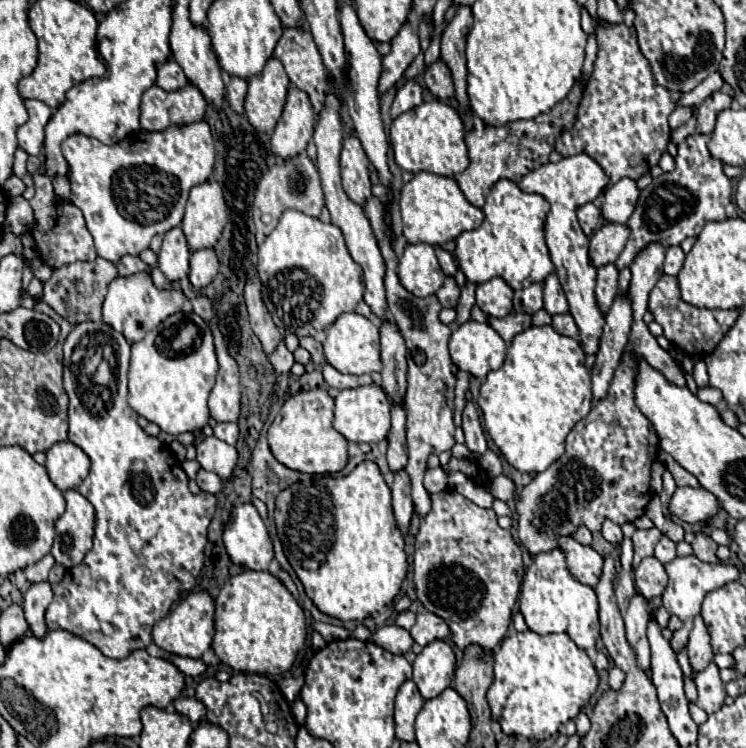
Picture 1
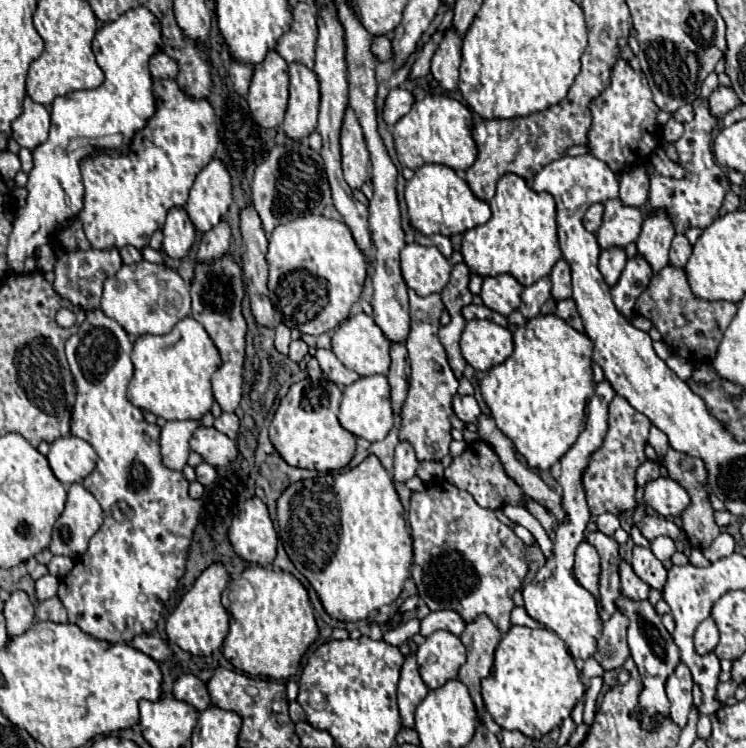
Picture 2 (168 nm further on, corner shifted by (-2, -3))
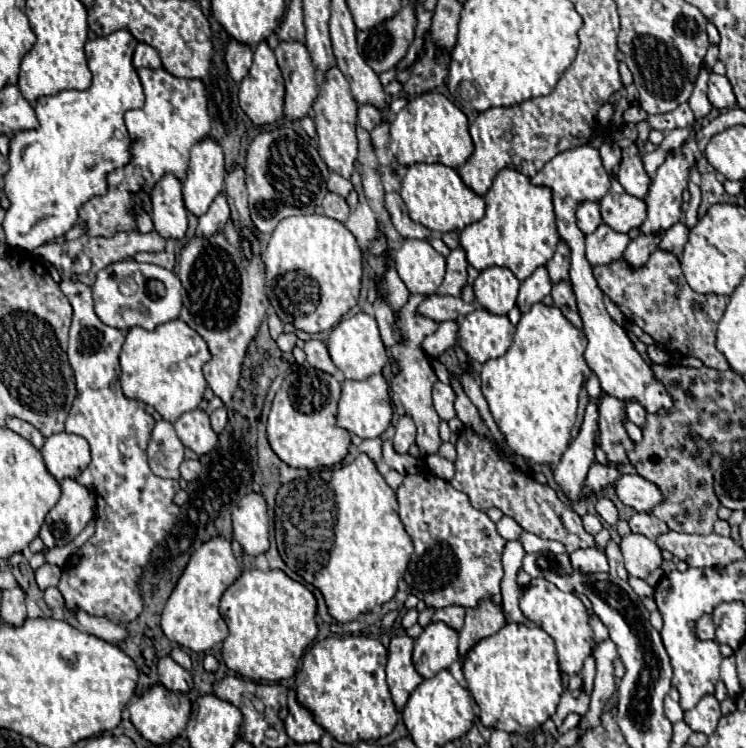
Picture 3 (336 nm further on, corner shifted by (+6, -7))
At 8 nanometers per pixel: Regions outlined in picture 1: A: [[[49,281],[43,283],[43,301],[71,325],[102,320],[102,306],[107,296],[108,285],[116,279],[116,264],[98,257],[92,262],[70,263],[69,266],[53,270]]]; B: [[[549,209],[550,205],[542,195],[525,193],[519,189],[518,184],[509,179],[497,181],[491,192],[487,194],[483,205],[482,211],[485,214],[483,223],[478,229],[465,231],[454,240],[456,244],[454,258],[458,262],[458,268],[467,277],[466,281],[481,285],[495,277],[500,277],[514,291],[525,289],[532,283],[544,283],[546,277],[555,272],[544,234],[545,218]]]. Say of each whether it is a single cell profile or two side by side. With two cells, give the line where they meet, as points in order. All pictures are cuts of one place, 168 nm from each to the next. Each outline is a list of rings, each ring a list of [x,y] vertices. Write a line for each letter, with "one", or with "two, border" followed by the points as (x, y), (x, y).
A: one
B: one

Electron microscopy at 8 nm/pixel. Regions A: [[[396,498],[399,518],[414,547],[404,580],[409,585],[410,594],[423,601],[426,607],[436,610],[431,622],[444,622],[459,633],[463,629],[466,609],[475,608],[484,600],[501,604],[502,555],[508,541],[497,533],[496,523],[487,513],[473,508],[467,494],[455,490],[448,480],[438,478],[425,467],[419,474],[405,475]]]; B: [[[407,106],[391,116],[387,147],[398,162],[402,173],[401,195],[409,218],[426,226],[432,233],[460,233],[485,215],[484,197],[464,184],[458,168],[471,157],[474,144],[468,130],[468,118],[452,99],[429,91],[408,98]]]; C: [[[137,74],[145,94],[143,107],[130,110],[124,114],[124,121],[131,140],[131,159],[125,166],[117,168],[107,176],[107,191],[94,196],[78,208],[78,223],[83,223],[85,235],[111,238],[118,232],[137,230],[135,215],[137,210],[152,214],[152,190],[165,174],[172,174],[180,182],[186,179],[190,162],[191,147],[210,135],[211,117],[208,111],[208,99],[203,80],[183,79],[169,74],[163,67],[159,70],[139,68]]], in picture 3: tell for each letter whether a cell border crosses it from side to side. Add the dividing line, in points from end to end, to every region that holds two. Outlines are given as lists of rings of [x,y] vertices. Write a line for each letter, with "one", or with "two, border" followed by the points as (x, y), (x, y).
A: two, border (466, 608), (461, 605), (448, 605), (436, 610)
B: two, border (404, 169), (413, 163), (436, 162), (443, 163), (457, 170)
C: one

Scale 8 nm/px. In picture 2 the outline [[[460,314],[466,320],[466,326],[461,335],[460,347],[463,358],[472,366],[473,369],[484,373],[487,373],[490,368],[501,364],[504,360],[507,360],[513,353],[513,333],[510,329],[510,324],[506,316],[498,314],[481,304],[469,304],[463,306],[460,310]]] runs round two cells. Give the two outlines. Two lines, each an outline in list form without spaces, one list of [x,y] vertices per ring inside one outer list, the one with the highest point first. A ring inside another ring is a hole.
[[[472,303],[468,306],[463,306],[460,310],[460,314],[463,315],[463,318],[465,318],[466,321],[486,319],[493,320],[493,322],[496,322],[500,326],[510,327],[506,316],[494,312],[494,310],[487,308],[487,306],[484,306],[483,304],[479,306]]]
[[[493,320],[466,321],[460,347],[463,358],[473,369],[487,373],[513,353],[513,333],[510,327],[500,326]]]

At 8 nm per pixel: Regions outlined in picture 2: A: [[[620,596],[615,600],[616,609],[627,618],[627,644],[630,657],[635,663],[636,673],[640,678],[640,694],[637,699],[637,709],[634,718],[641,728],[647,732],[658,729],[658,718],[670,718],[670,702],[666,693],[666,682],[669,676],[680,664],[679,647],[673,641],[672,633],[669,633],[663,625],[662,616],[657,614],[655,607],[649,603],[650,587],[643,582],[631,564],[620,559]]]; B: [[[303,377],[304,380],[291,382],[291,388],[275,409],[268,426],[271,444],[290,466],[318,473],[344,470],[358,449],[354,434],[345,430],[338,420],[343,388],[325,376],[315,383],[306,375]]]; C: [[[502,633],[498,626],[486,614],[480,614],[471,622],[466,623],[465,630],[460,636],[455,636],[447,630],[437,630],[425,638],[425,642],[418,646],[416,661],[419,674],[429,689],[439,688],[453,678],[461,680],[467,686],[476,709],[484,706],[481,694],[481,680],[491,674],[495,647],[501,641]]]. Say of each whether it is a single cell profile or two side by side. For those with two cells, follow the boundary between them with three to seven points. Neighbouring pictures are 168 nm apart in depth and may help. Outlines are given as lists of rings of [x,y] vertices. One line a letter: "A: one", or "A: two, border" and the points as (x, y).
A: two, border (620, 591), (631, 598), (647, 599)
B: one
C: two, border (460, 636), (459, 639), (465, 649), (465, 661), (458, 668), (458, 678)

